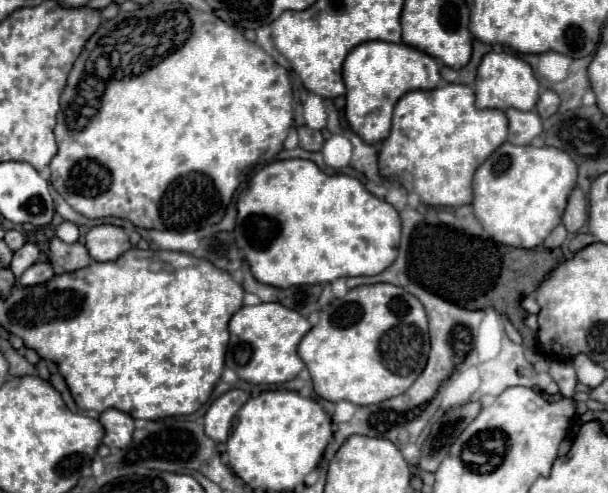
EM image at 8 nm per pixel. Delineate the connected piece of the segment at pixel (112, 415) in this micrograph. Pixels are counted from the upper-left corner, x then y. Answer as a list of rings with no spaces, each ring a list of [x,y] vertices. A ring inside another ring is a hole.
[[[110,408],[100,414],[100,424],[104,426],[104,438],[102,444],[108,448],[126,448],[132,440],[134,432],[134,418],[126,412],[120,412],[116,408]]]

